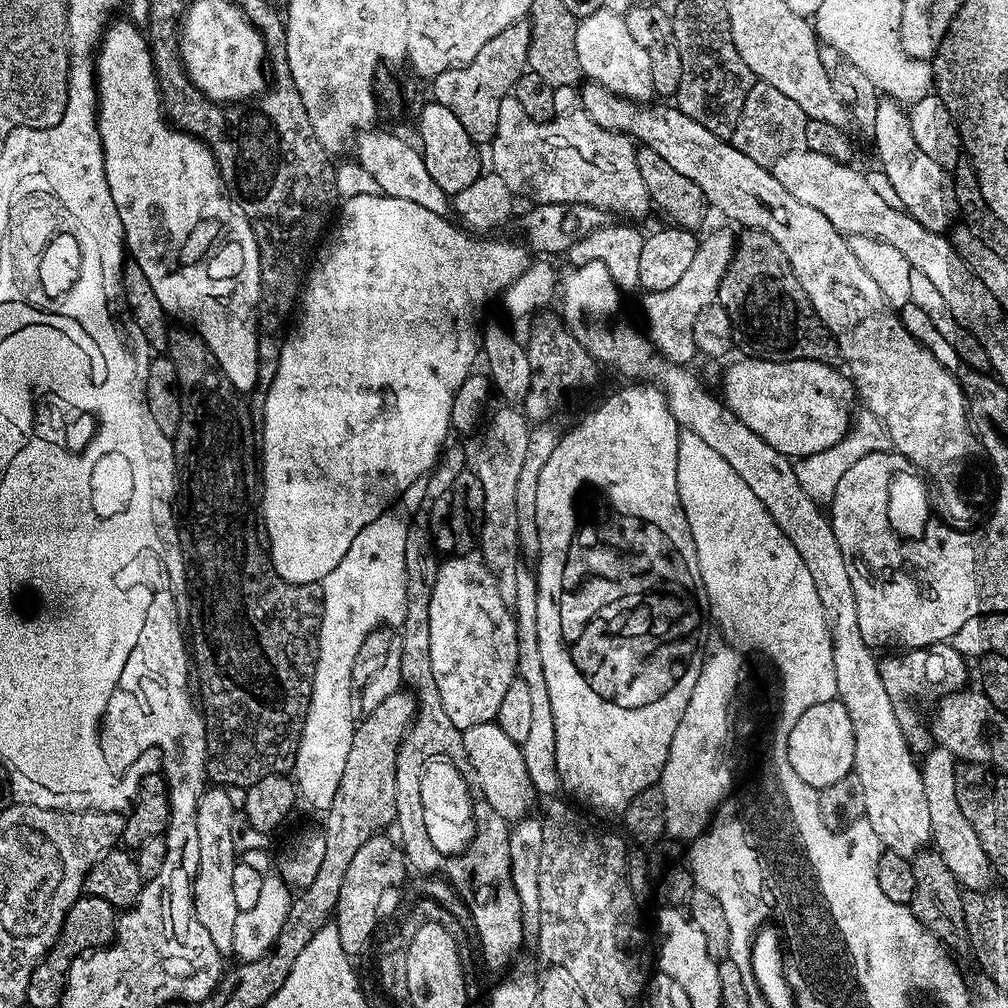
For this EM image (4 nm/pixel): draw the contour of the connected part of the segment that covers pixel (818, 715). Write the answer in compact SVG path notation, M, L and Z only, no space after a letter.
M818 702L804 711L798 722L790 725L788 753L802 782L817 790L831 790L834 782L849 776L855 765L855 732L843 702Z

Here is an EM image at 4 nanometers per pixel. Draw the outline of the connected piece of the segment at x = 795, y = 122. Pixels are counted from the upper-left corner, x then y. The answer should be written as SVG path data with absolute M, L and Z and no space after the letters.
M756 82L748 94L738 118L736 129L731 132L730 143L742 150L746 158L754 158L754 162L770 166L782 154L790 154L794 150L804 147L806 142L806 126L809 118L791 98L774 90L774 86L763 82Z

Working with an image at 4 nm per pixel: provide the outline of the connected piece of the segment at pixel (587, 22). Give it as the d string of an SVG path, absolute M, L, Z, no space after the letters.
M599 7L594 14L583 17L576 25L576 45L581 73L591 83L606 86L615 96L625 96L627 100L648 102L653 99L654 77L650 75L650 54L638 46L638 41L630 35L630 26L626 26L623 15Z

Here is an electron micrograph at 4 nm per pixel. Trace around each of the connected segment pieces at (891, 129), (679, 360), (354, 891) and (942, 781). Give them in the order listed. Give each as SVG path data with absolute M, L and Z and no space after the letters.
M881 98L870 136L876 143L876 156L881 160L882 169L890 178L895 193L902 198L904 211L922 222L926 230L947 233L957 223L958 188L952 181L953 173L934 162L915 142L915 136L911 133L911 118L905 105L895 98Z
M716 228L708 237L700 240L698 254L694 254L694 262L690 262L690 266L682 273L682 278L679 282L674 282L670 290L643 293L644 316L648 319L647 331L650 333L650 339L667 359L676 364L691 365L691 360L698 356L696 339L692 333L694 322L700 311L719 297L720 283L736 249L737 237L734 232L732 236L733 229L728 228Z
M377 834L368 839L366 846L354 854L354 859L346 869L346 878L342 878L334 923L338 926L338 942L342 942L342 950L346 950L350 958L357 958L367 950L380 924L380 916L390 915L400 904L400 892L396 884L407 878L410 865L403 847L393 837L392 840L388 834Z
M936 746L923 757L921 778L925 786L927 809L930 810L930 826L932 827L931 843L946 866L950 866L950 874L965 889L984 890L994 880L994 869L988 861L986 850L982 850L982 842L976 833L976 826L969 822L966 814L962 814L960 805L961 793L956 792L956 767L958 761L942 746Z

